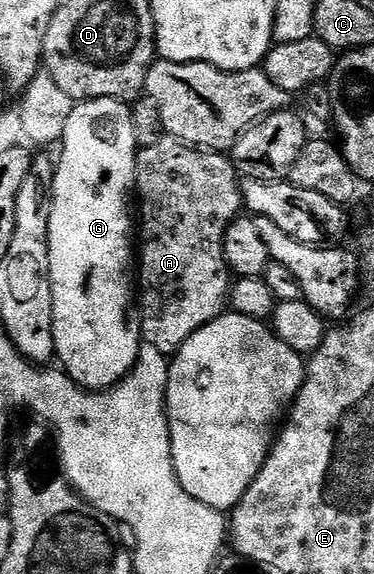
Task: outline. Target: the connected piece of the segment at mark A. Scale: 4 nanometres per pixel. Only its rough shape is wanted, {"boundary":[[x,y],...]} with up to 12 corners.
{"boundary":[[152,62],[136,153],[137,318],[174,356],[228,309],[230,151],[278,110],[262,68]]}

